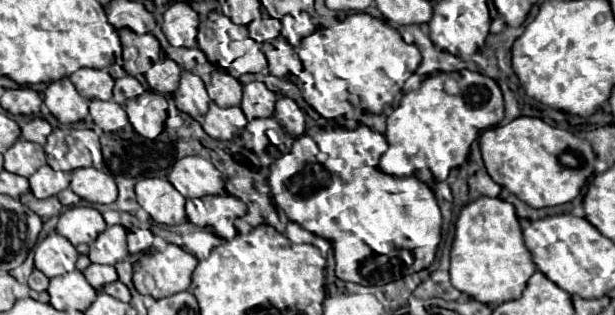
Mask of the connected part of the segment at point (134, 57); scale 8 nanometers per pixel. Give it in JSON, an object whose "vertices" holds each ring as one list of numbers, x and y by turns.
{"vertices":[[121,28,119,37,123,68,129,75,144,74,152,64,160,60,161,46,151,33,139,35,129,32,129,28]]}

